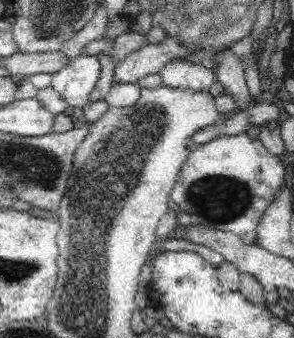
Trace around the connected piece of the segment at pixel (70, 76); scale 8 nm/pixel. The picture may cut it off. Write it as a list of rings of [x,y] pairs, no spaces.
[[[79,56],[53,74],[51,86],[66,101],[68,109],[81,108],[96,86],[101,70],[97,56]]]

